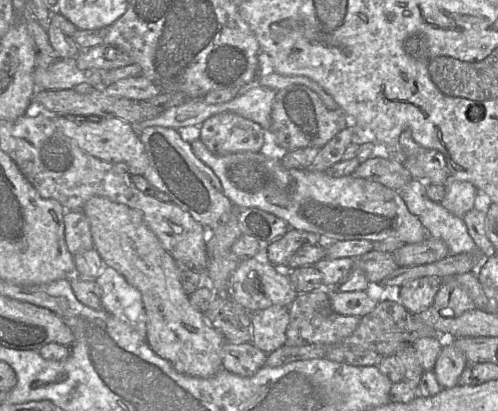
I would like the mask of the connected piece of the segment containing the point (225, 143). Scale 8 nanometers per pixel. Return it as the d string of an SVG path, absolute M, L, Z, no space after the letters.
M233 112L215 114L199 126L201 141L217 156L261 152L264 144L264 129Z

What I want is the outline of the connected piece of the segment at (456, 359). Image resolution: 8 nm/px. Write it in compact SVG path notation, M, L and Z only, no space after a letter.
M445 340L433 371L442 388L452 388L459 384L460 375L468 364L464 354Z

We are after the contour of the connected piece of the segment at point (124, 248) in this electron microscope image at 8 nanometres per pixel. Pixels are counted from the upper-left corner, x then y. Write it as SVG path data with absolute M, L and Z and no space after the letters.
M102 196L90 198L83 205L82 212L89 220L94 248L102 258L103 265L116 270L141 293L146 314L146 339L151 349L181 374L209 378L218 373L222 369L222 349L226 340L209 324L205 315L191 305L189 295L180 282L181 266L162 247L156 235L145 224L141 212Z

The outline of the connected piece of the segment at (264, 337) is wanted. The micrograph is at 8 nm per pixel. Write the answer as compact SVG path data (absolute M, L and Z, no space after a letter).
M271 306L251 313L251 343L269 354L286 343L289 324L288 307Z

